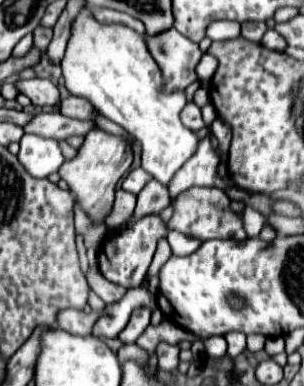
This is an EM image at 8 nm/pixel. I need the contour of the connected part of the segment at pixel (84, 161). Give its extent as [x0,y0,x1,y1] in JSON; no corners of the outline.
[58,128,132,222]

